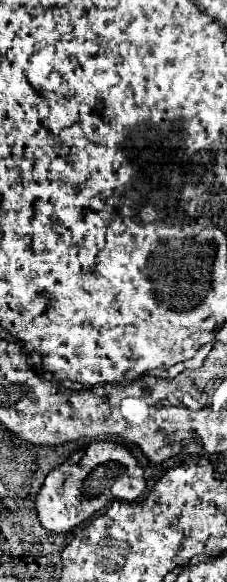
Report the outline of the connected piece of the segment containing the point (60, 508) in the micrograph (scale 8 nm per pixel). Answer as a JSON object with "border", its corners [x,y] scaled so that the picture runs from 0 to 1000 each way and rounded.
{"border":[[[410,758],[348,796],[269,796],[242,802],[163,847],[163,885],[181,902],[233,916],[295,916],[463,871],[463,861],[595,861],[648,840],[639,809],[568,768],[498,758]]]}

